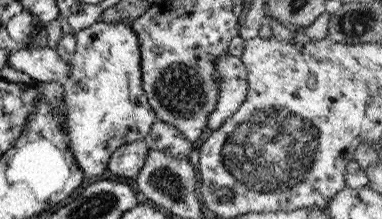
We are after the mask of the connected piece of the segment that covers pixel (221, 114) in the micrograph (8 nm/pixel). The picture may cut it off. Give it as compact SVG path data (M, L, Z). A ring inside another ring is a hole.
M227 54L214 61L220 74L220 91L214 111L211 111L206 122L209 132L219 129L243 104L248 93L247 69L240 58Z

